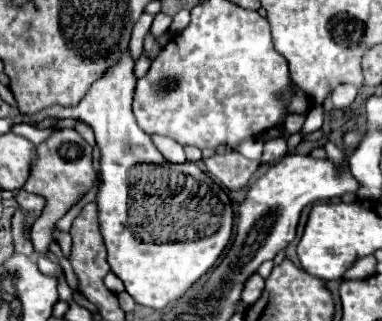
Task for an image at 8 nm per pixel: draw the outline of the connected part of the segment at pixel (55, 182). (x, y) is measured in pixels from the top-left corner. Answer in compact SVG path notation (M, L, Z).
M58 128L46 142L36 146L36 158L30 168L30 176L24 184L24 190L34 192L46 200L44 212L36 220L31 229L31 239L36 253L40 271L57 279L61 275L61 268L47 259L49 244L53 240L51 235L53 226L68 212L70 204L82 198L90 186L94 184L94 170L92 170L92 148L90 144L74 130L74 128Z

